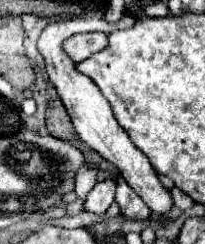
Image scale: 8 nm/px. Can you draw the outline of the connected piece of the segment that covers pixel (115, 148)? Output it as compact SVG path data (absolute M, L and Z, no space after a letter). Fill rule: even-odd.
M74 17L68 21L58 21L58 23L48 23L48 27L42 31L40 39L38 39L38 51L44 57L46 63L46 73L50 77L50 81L54 83L58 97L66 109L66 113L72 119L74 131L78 133L78 137L96 153L100 153L106 161L110 161L112 165L118 167L120 175L126 179L126 183L130 187L134 187L134 191L142 197L142 201L158 215L166 215L172 211L174 203L172 203L172 195L170 189L166 189L158 175L154 173L150 161L146 159L146 155L136 149L136 145L130 141L128 133L118 125L118 121L112 115L110 103L106 101L106 97L102 95L102 91L94 85L94 81L90 81L88 77L84 77L82 73L76 71L76 63L70 63L66 53L62 53L62 41L66 41L68 37L72 37L74 33L82 33L82 31L104 31L110 33L114 31L114 23L108 23L106 19L96 19L96 17Z

